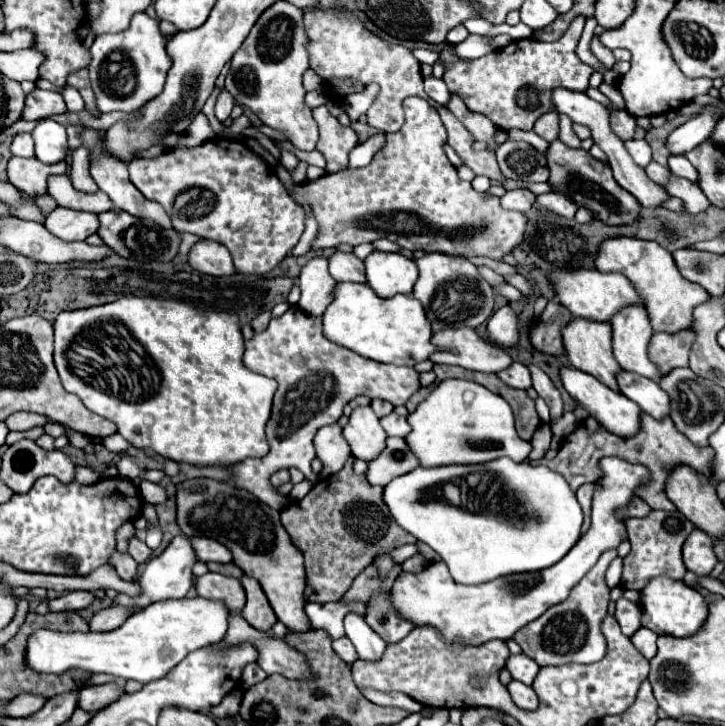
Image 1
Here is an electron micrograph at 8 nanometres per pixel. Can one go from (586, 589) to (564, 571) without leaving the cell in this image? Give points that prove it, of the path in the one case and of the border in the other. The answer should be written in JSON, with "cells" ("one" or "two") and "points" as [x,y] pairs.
{"cells":"two","points":[[559,603],[569,597],[571,590],[574,590],[574,587],[583,579],[583,576],[597,562]]}

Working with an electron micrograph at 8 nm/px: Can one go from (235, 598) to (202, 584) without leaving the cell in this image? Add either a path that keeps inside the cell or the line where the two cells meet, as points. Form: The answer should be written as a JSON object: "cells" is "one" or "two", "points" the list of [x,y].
{"cells":"one","points":[[219,594]]}

